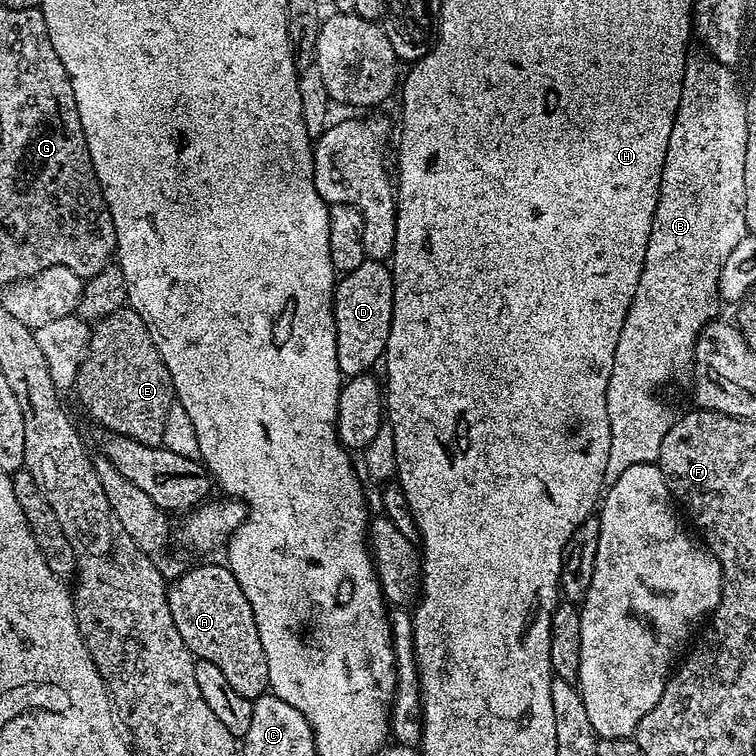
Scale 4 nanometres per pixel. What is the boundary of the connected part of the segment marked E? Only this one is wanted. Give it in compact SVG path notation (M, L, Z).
M131 306L119 308L114 314L95 321L91 329L92 337L88 343L88 357L78 370L78 378L74 385L74 393L80 404L109 433L125 436L139 444L161 447L166 434L166 414L170 414L170 406L174 402L172 391L172 375L166 370L166 362L162 362L162 354L158 354L158 346L154 346L154 338L150 338L150 330L146 322Z

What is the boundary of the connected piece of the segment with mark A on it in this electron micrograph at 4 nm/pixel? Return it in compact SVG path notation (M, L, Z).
M223 563L204 564L201 568L189 567L168 584L168 605L174 626L178 626L178 634L182 634L182 642L186 642L193 657L214 662L214 666L222 670L222 675L230 681L234 690L238 690L238 694L242 694L242 698L257 700L269 691L266 650L262 650L262 638L258 638L258 622L254 620L250 602L246 602L246 594L242 594L242 586L238 586L238 578L234 578L228 567Z

